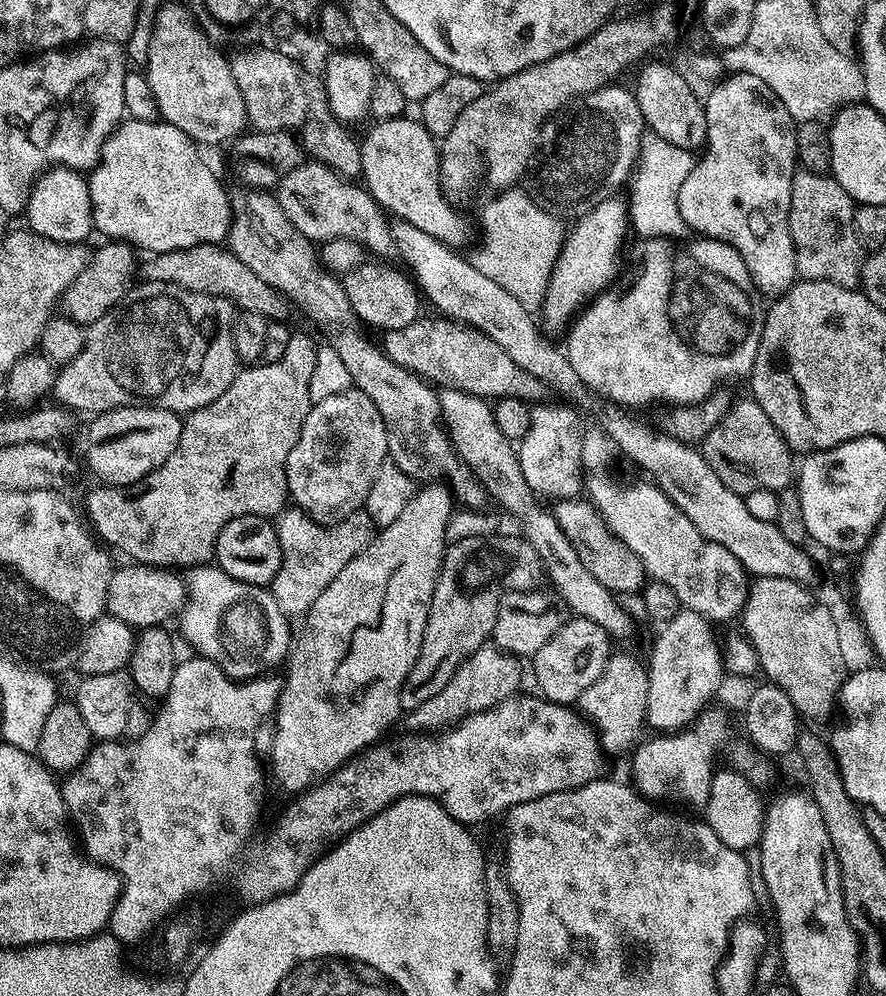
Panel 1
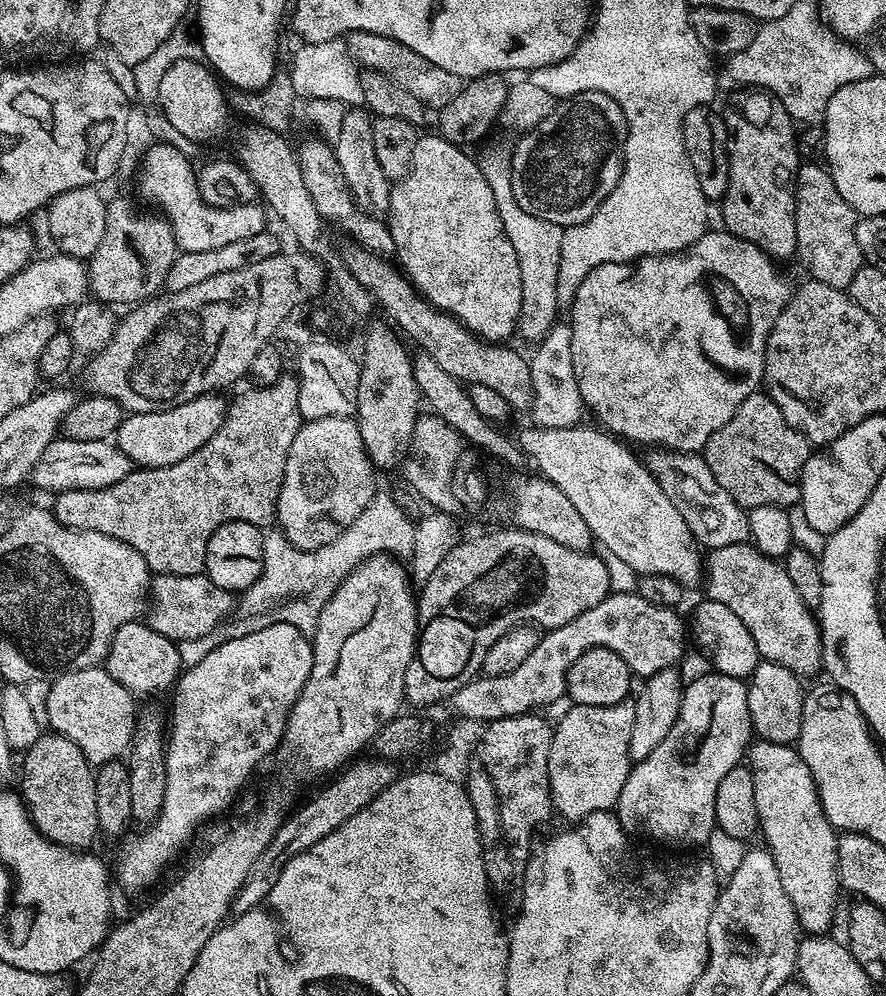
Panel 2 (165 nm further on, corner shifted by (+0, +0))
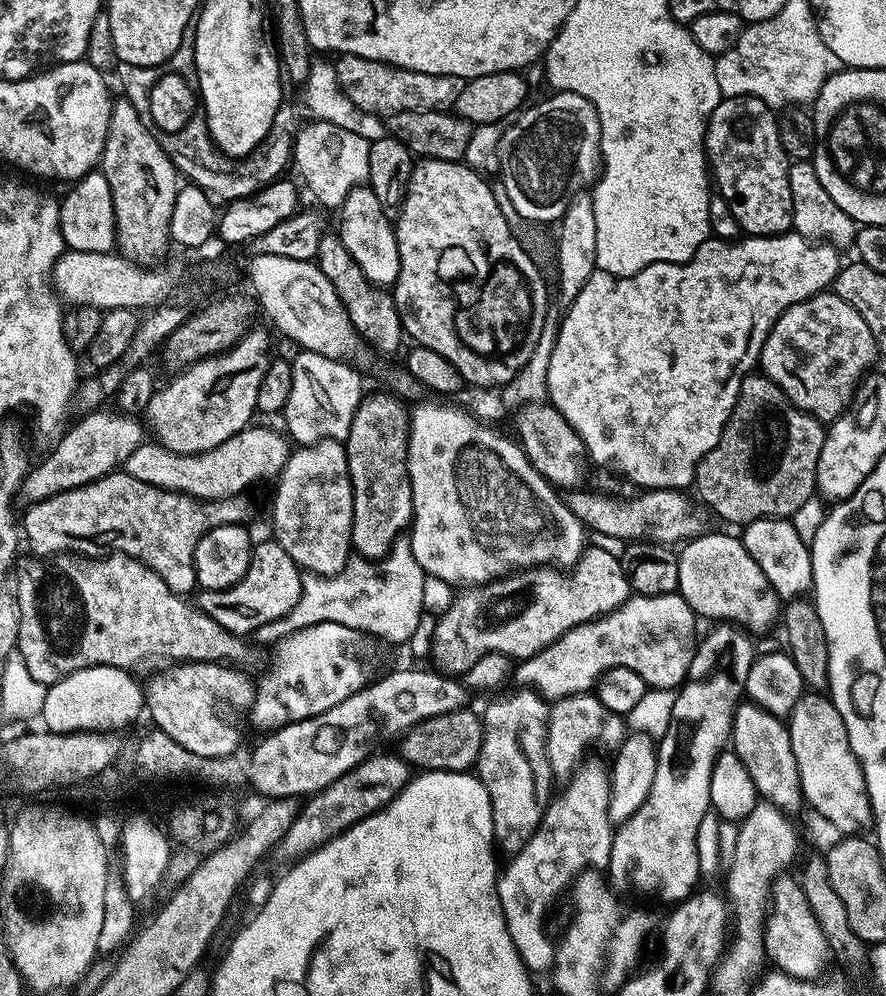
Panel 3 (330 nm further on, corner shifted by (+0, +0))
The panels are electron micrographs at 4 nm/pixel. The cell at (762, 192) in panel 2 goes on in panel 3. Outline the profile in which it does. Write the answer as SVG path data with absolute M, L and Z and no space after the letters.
M729 96L721 99L720 105L714 110L714 114L708 119L708 133L704 135L704 150L707 163L710 165L710 176L718 187L718 194L730 206L734 218L740 224L741 229L748 236L783 236L784 233L793 231L792 226L792 199L790 198L790 178L788 177L789 158L784 153L782 138L780 137L781 121L776 120L777 113L768 107L766 102L762 102L756 96Z

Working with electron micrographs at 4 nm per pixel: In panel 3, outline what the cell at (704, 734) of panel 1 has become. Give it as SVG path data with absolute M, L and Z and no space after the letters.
M720 622L713 628L716 629L705 640L703 637L697 643L694 662L690 662L688 679L676 692L670 726L664 735L659 737L654 786L650 786L646 802L642 802L642 806L634 810L631 818L624 821L612 833L612 849L606 872L617 889L628 888L633 884L638 891L649 892L660 900L679 902L693 895L697 887L695 884L702 879L698 862L698 826L702 826L702 818L709 815L712 807L710 774L714 774L716 759L729 747L732 719L745 695L744 683L754 659L752 644L747 640L749 637L739 627L728 622Z

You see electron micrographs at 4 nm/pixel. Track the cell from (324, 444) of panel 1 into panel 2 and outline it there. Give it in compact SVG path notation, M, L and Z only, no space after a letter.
M331 416L301 423L288 451L276 507L279 531L295 548L311 550L329 544L378 495L376 475L353 417Z

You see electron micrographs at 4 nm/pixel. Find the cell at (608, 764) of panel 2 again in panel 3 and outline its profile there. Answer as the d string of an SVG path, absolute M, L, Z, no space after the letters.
M585 759L577 767L576 771L567 777L568 785L557 791L551 797L550 803L544 810L544 816L540 819L540 824L536 828L536 833L529 838L526 846L511 857L508 869L499 873L496 881L496 893L502 906L502 914L506 918L506 926L510 930L510 938L526 965L529 973L547 973L551 969L555 959L555 949L553 941L548 941L548 936L544 933L544 915L548 912L548 907L556 900L556 895L560 891L567 889L575 881L581 872L607 869L610 850L612 849L612 833L614 825L608 817L608 807L610 806L610 772L596 760Z

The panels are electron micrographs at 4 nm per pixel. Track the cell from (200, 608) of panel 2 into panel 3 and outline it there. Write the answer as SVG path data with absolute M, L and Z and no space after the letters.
M268 538L253 547L252 561L240 581L229 588L201 591L201 596L194 600L194 604L226 631L251 633L264 624L282 618L295 606L292 600L298 602L301 579L302 569L294 563L290 554L286 554L286 550L282 550L275 539Z

